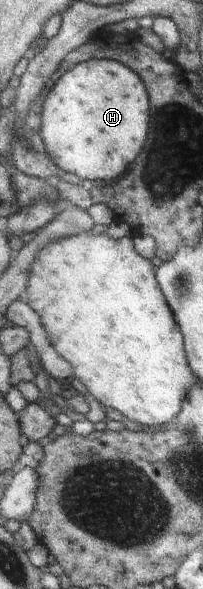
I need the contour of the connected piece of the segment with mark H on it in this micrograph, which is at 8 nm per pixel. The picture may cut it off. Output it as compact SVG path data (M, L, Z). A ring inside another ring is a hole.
M92 58L75 65L52 86L40 113L41 137L52 163L59 170L92 181L113 181L122 177L136 160L148 137L149 96L136 71L116 60Z

